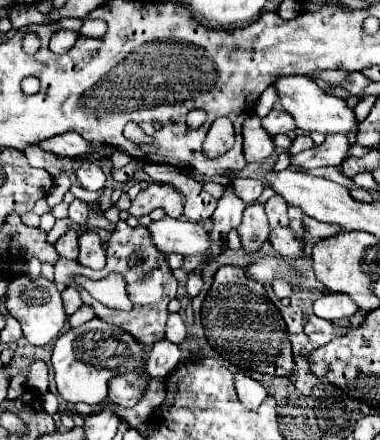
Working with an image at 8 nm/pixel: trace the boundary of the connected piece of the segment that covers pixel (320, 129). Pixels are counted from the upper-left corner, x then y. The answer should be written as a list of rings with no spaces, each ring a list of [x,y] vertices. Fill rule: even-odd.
[[[287,75],[287,77],[279,77],[275,81],[281,105],[287,113],[293,115],[297,129],[303,129],[305,133],[323,133],[323,135],[349,135],[349,133],[357,133],[359,129],[359,121],[355,117],[355,109],[347,105],[345,99],[339,99],[335,95],[329,95],[325,91],[321,91],[317,87],[317,83],[311,77],[305,75]]]

